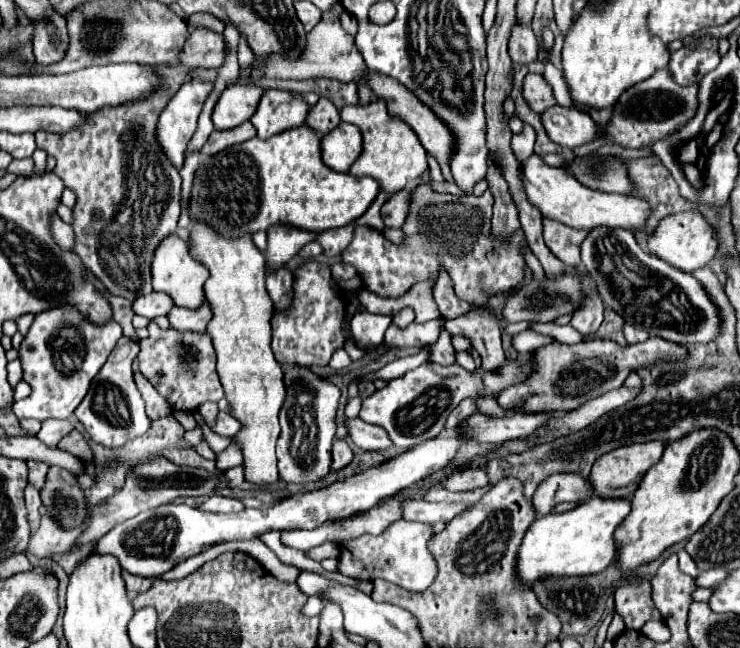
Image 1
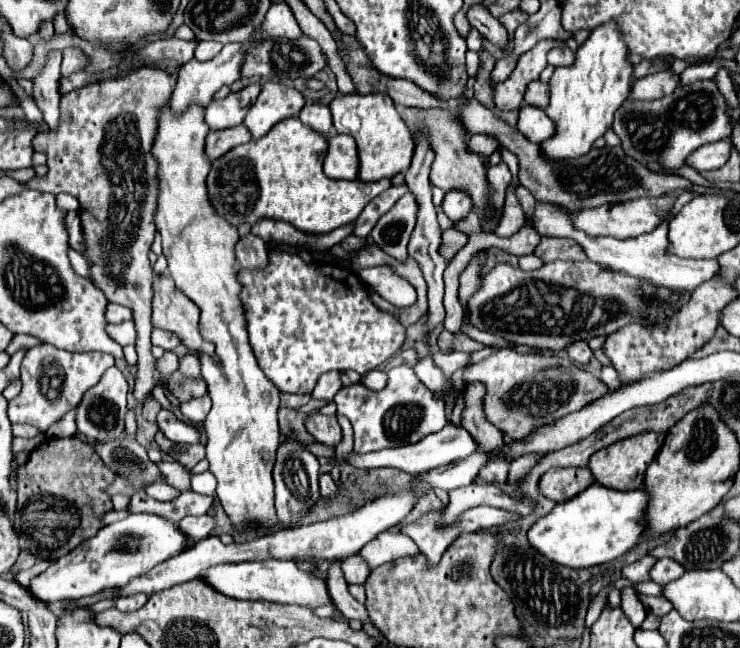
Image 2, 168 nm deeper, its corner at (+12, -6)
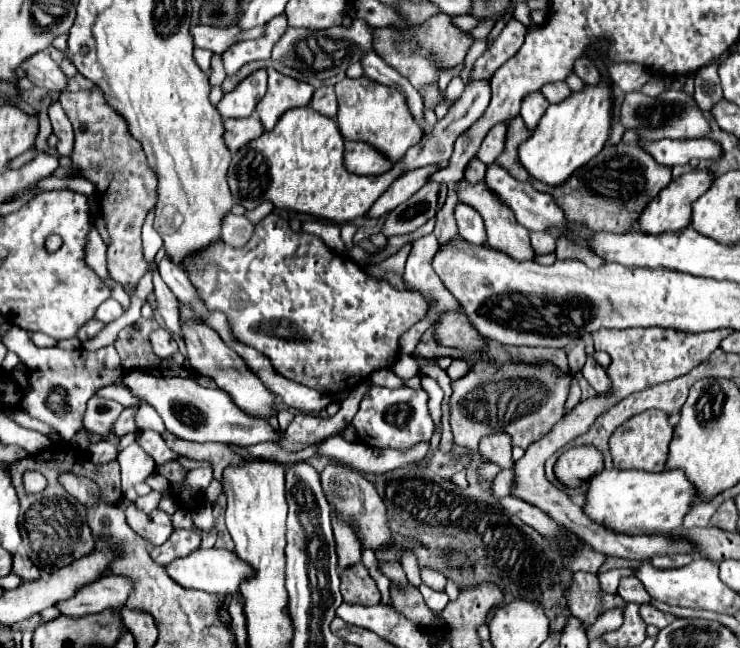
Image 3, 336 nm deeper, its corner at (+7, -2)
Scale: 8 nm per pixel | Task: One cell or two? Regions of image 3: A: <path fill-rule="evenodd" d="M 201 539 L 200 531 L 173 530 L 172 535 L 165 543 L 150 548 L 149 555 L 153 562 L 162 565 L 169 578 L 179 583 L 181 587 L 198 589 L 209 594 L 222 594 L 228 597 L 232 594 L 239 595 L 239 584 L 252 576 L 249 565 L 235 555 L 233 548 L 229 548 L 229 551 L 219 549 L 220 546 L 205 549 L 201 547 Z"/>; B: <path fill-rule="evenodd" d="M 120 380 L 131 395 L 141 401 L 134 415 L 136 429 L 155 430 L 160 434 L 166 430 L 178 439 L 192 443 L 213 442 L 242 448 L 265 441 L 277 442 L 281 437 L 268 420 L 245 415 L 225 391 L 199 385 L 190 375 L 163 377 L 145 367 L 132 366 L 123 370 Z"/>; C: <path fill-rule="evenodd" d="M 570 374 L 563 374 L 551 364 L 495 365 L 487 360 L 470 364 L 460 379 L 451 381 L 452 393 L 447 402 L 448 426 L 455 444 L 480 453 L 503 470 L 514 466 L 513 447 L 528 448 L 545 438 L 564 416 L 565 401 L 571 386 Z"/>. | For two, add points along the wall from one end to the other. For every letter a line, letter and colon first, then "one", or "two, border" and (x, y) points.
A: two, border (200, 546), (181, 555), (162, 566)
B: two, border (141, 402), (146, 402), (159, 415), (166, 429)
C: two, border (512, 447), (508, 436), (503, 431), (495, 432), (488, 434), (479, 442), (480, 452)

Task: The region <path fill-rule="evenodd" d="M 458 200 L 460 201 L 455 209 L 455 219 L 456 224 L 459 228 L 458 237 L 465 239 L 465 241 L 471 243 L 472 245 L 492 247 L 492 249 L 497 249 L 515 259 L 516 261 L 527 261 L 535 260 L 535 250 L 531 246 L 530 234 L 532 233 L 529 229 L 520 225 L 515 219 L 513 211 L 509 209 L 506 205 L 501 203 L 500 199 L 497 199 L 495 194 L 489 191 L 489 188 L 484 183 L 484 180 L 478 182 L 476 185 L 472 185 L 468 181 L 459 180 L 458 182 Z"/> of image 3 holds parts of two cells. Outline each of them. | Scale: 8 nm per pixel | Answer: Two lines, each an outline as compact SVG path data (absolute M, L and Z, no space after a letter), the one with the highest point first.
M465 178L459 180L458 197L460 203L470 205L482 215L488 238L488 247L497 249L497 251L509 255L516 261L535 260L536 253L531 246L530 240L530 234L532 232L517 222L513 211L511 211L506 205L503 205L500 199L497 199L495 194L489 191L484 180L478 182L476 185L472 185L466 181Z
M460 202L454 209L456 224L459 228L458 237L472 245L486 246L488 238L482 215L470 205Z

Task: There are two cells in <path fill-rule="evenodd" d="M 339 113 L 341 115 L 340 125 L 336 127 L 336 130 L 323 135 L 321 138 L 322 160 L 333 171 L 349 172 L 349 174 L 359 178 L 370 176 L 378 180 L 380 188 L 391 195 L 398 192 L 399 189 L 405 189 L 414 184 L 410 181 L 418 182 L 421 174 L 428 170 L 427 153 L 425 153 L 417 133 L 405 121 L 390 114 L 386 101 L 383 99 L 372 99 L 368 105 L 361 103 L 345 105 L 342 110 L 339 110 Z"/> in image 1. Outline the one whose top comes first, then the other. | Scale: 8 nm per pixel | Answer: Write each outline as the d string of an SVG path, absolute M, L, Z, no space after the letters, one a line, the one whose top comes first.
M372 99L368 105L345 105L339 113L341 121L358 127L363 137L363 151L349 169L349 174L359 178L370 176L391 195L414 184L410 181L418 182L421 174L428 170L427 153L417 133L405 121L390 114L383 99Z
M341 121L336 130L321 138L321 155L333 171L349 172L363 151L363 137L358 127Z

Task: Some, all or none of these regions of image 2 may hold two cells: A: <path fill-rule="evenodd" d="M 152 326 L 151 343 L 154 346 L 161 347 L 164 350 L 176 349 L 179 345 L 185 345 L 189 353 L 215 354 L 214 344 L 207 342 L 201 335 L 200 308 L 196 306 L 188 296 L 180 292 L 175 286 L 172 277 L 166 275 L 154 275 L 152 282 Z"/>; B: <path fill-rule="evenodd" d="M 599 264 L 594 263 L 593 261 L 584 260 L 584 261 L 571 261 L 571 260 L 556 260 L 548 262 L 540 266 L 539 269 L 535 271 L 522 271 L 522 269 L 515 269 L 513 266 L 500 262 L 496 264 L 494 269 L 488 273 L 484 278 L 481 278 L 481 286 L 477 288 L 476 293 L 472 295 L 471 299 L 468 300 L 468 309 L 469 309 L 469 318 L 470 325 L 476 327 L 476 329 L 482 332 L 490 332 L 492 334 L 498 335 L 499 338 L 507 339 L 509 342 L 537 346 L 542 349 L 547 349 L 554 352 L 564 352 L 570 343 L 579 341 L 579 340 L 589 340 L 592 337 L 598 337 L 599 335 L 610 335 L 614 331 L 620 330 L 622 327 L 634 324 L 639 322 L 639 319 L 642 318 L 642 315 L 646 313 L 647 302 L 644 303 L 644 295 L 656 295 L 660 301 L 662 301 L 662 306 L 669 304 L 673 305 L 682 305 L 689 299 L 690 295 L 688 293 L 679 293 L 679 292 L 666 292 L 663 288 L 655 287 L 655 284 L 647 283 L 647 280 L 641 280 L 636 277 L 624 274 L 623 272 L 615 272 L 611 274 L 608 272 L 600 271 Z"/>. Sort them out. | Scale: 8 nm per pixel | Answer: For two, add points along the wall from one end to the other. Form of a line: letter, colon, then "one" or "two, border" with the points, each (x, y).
A: two, border (153, 328), (159, 327), (169, 330), (183, 343)
B: one

